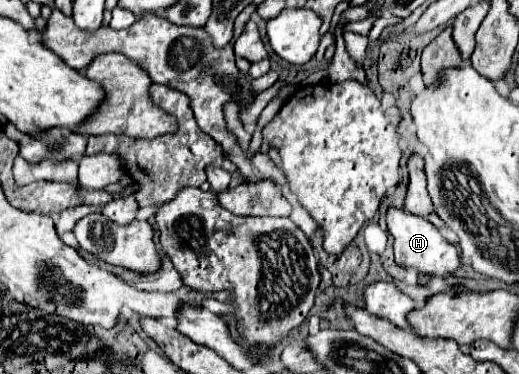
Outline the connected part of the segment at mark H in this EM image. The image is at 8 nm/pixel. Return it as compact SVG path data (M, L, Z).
M389 207L387 209L387 227L389 233L395 237L393 249L395 249L395 263L397 265L411 265L421 273L427 275L439 275L439 277L447 277L451 275L459 265L461 265L461 257L455 245L451 245L425 217L419 217L415 213L409 213L405 209L397 209L397 207Z

